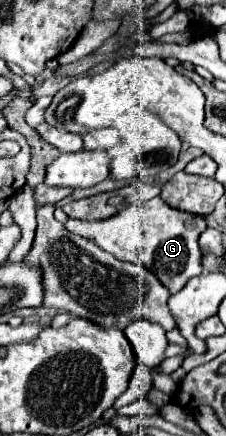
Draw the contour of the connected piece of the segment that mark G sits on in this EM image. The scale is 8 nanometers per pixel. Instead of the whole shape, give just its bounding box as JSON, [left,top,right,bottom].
[64,197,206,293]

